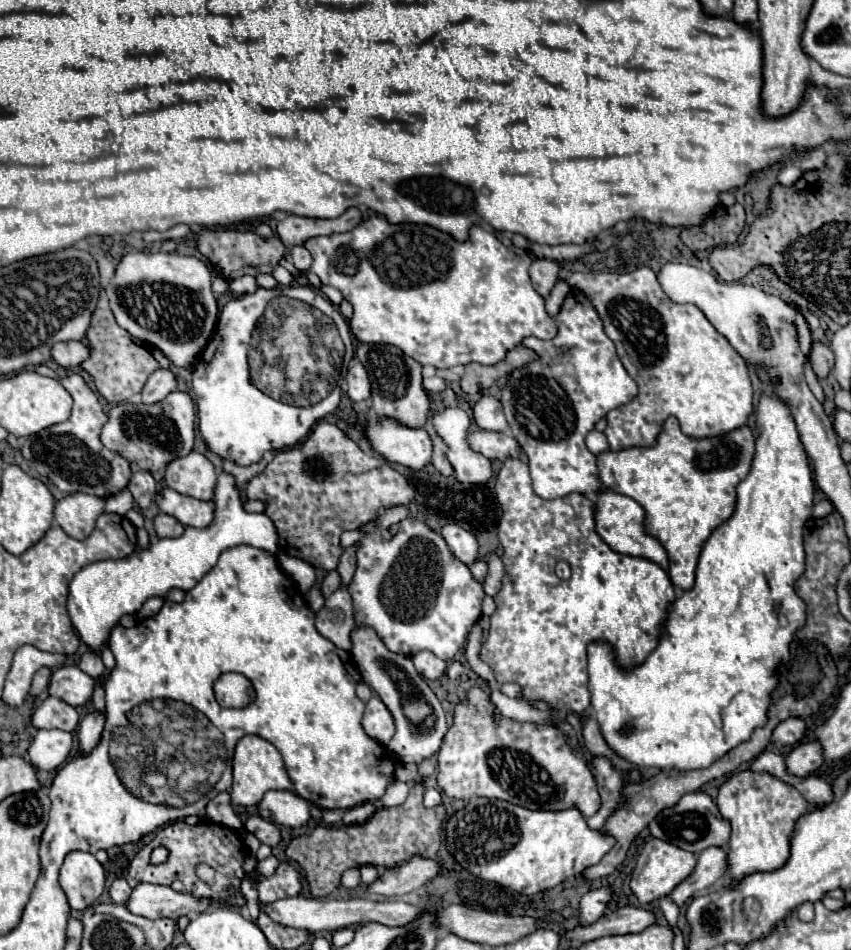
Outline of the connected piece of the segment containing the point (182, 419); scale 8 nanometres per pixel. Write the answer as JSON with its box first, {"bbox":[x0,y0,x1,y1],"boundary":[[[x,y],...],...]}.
{"bbox":[100,390,196,472],"boundary":[[[174,390],[158,404],[124,402],[110,408],[108,422],[102,426],[100,432],[100,440],[108,450],[118,452],[130,464],[136,464],[146,472],[158,472],[170,460],[186,456],[192,450],[194,420],[196,420],[196,406],[190,394]]]}

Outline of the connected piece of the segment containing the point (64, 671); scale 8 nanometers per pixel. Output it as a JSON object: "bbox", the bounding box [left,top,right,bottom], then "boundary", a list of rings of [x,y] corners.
{"bbox":[48,666,94,706],"boundary":[[[78,666],[58,668],[48,684],[48,696],[58,696],[70,706],[82,706],[92,698],[94,680]]]}

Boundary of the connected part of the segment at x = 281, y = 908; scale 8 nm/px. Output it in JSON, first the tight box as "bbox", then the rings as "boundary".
{"bbox":[260,896,418,932],"boundary":[[[292,896],[274,900],[274,904],[260,904],[262,912],[266,912],[276,924],[292,926],[292,928],[304,928],[308,932],[318,930],[340,930],[348,926],[358,926],[364,922],[380,922],[386,926],[404,926],[414,920],[418,914],[418,906],[404,904],[398,900],[318,900],[318,898],[304,898],[304,896]]]}

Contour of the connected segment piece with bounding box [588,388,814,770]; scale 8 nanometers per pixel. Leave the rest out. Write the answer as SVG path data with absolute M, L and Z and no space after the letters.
M766 388L764 396L760 398L758 410L756 410L756 422L758 422L758 440L756 440L756 456L752 462L752 470L748 472L748 476L738 484L736 492L738 492L738 502L736 502L736 510L732 514L732 518L728 518L724 524L720 524L710 538L706 540L698 566L696 566L696 584L692 586L692 590L684 592L680 598L676 598L666 614L664 620L664 634L658 638L658 648L652 650L648 654L648 658L634 666L634 668L622 668L618 664L614 646L610 642L604 640L596 640L590 642L588 646L588 674L590 674L590 682L588 682L588 690L590 690L590 704L592 704L592 712L600 724L600 732L606 740L606 744L610 746L610 750L614 754L618 754L620 758L628 760L634 766L640 768L658 768L658 770L668 770L668 768L678 768L678 770L694 770L694 768L706 768L710 766L714 760L718 760L720 756L724 756L728 750L732 750L734 746L738 746L740 742L746 742L752 736L752 730L758 726L764 726L766 722L766 710L770 704L770 692L776 688L778 680L776 680L776 666L782 661L790 660L790 652L788 652L788 644L794 636L794 632L804 624L806 620L806 606L804 602L798 598L794 584L798 580L798 576L802 576L804 572L804 548L802 548L802 532L804 532L804 524L812 514L812 502L814 502L814 482L812 482L812 472L808 466L808 458L806 452L802 448L802 442L798 438L796 426L794 426L794 418L790 414L788 404L784 404L782 400L778 400L770 388Z

